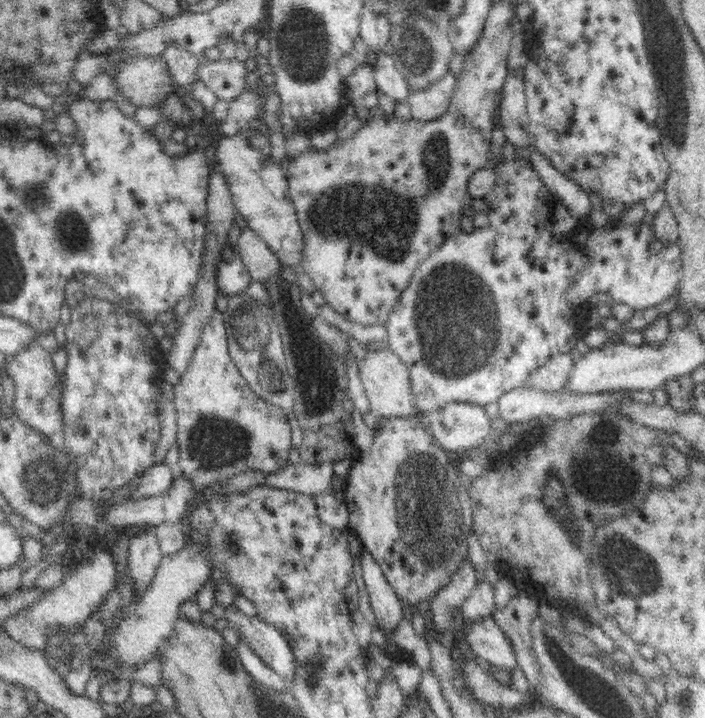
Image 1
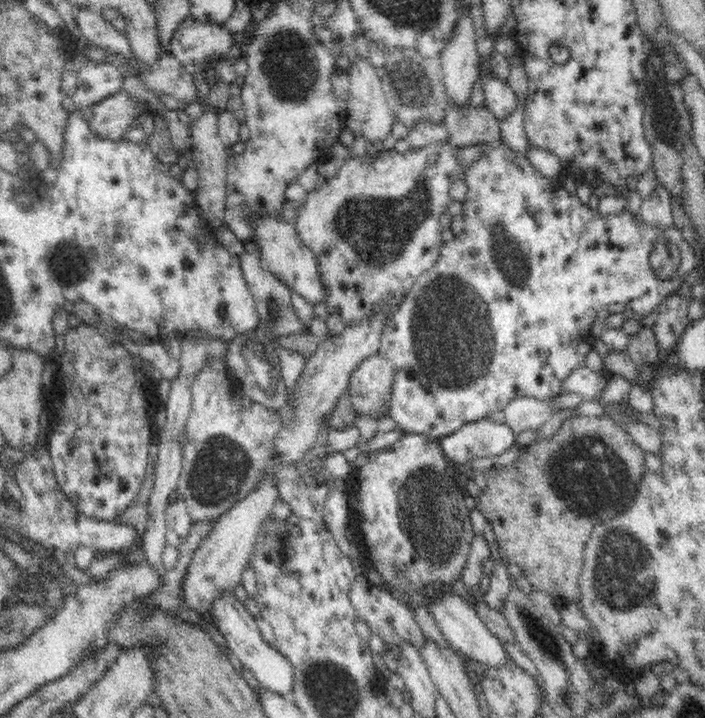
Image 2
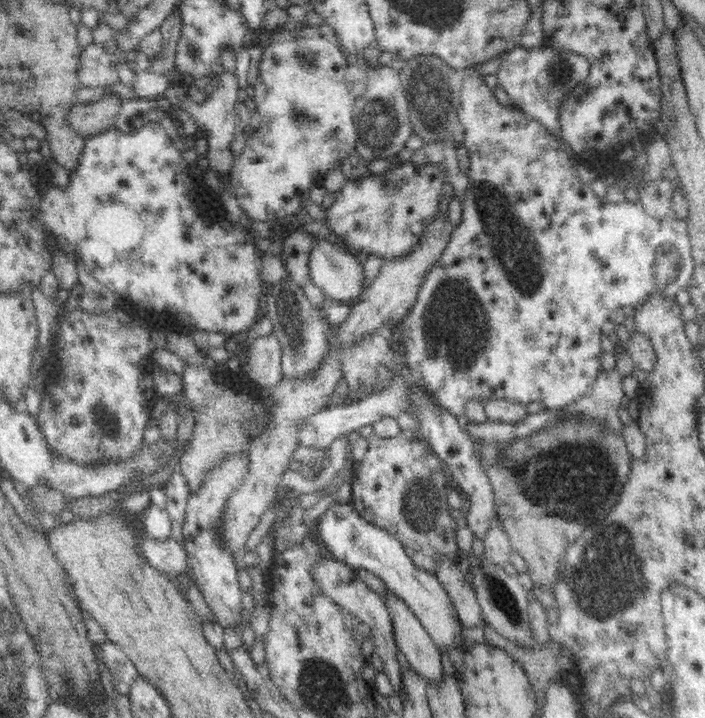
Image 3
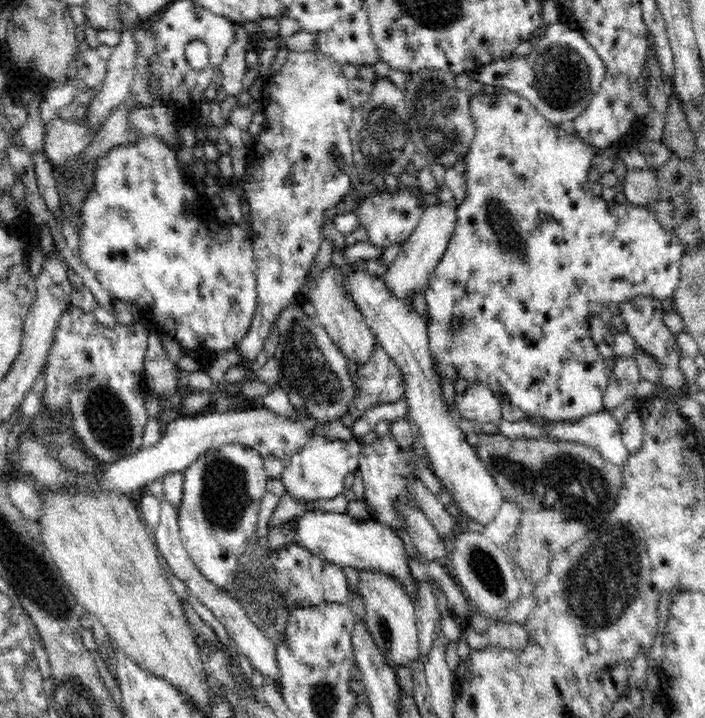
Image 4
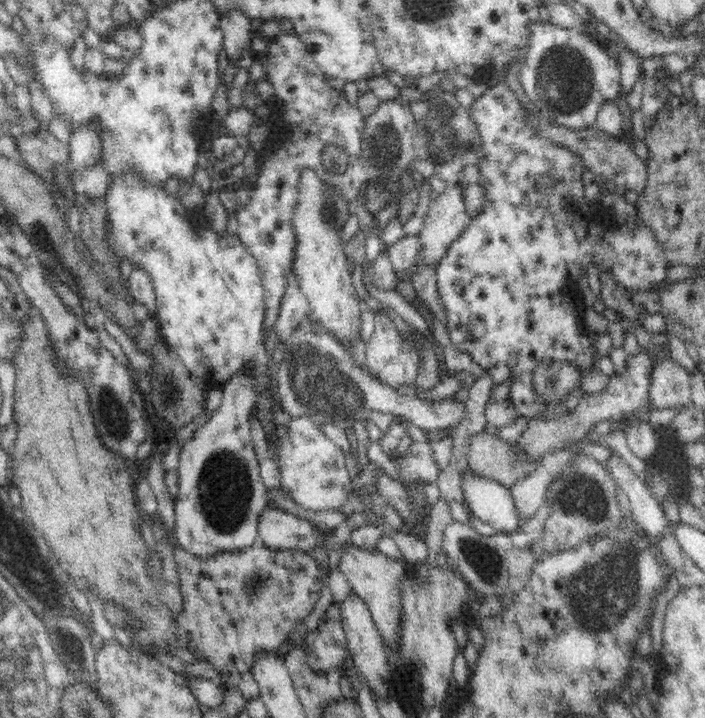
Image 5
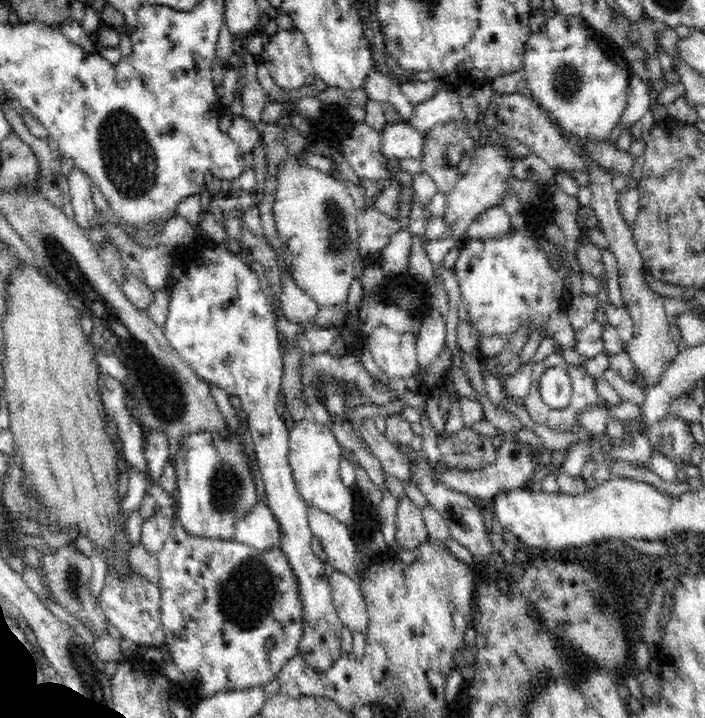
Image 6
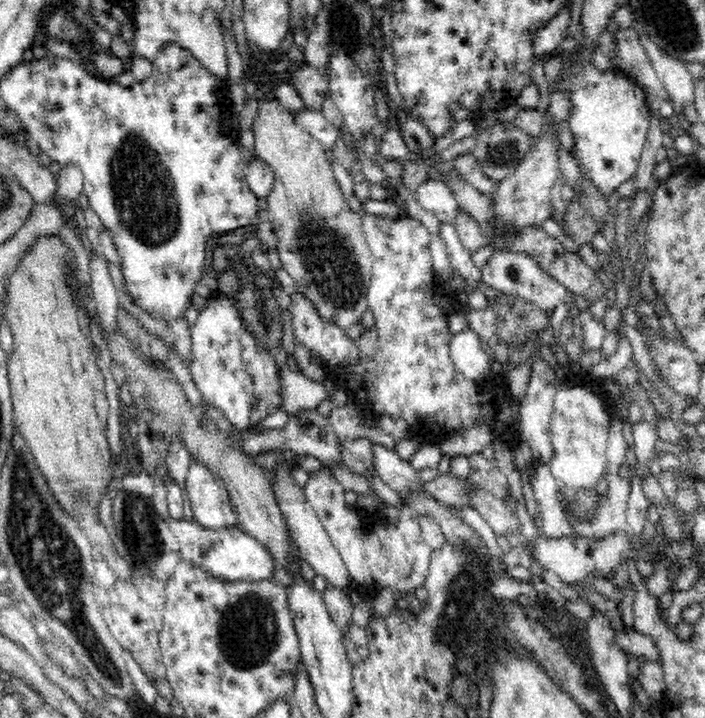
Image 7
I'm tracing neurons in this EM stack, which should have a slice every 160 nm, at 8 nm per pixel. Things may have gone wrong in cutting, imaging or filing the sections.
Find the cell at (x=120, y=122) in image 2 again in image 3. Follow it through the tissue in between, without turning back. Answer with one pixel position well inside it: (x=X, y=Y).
(x=89, y=120)

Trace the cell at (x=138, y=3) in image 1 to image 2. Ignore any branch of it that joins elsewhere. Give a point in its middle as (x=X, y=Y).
(x=97, y=31)

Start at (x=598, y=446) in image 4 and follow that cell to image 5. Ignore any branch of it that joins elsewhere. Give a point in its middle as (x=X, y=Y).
(x=648, y=513)

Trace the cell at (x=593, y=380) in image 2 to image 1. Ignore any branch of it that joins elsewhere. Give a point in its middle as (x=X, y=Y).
(x=552, y=377)

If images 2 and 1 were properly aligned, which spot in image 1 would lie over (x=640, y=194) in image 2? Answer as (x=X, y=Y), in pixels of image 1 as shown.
(x=648, y=193)

